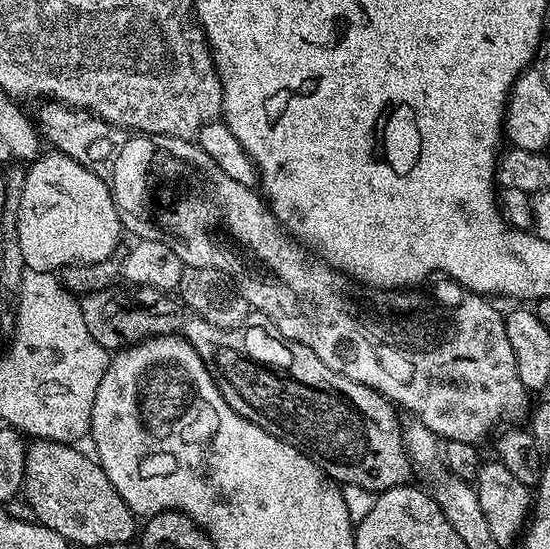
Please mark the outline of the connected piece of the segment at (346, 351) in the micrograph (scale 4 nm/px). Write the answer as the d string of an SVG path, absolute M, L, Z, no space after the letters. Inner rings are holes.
M42 103L39 105L42 106L38 109L36 121L40 126L41 136L45 140L47 137L54 144L51 146L57 152L68 155L72 159L76 159L84 167L88 167L110 188L118 217L122 220L123 230L127 234L135 233L133 236L138 239L164 242L180 258L183 266L204 267L230 278L234 288L238 290L239 295L245 299L255 314L267 317L274 324L278 334L286 338L287 341L295 341L304 347L308 347L308 351L312 351L312 355L316 355L316 359L320 359L320 363L332 367L332 371L336 371L356 383L365 385L367 389L373 389L375 392L381 393L401 410L405 411L407 409L413 420L424 423L424 427L428 427L439 439L445 439L446 441L459 441L460 443L477 446L478 441L485 439L486 432L493 425L502 427L507 423L522 423L527 420L532 409L531 394L524 387L524 383L518 374L518 364L514 362L512 343L508 343L508 331L506 330L506 318L503 310L494 309L493 303L490 302L493 300L487 299L481 293L471 293L469 289L463 289L457 281L449 279L443 280L443 285L435 287L434 297L425 297L424 294L418 293L422 291L414 287L375 289L372 285L363 285L361 281L355 281L353 277L346 276L342 270L326 264L325 261L320 259L317 252L311 251L301 240L291 237L278 224L278 220L274 218L273 213L270 211L269 204L251 186L236 183L236 179L224 175L224 171L220 171L220 167L216 167L216 163L212 163L212 159L208 159L208 155L204 155L202 148L193 140L184 137L155 137L149 133L135 133L132 129L122 129L118 125L108 123L104 119L100 119L95 113L85 109L73 109L71 105L57 103Z

